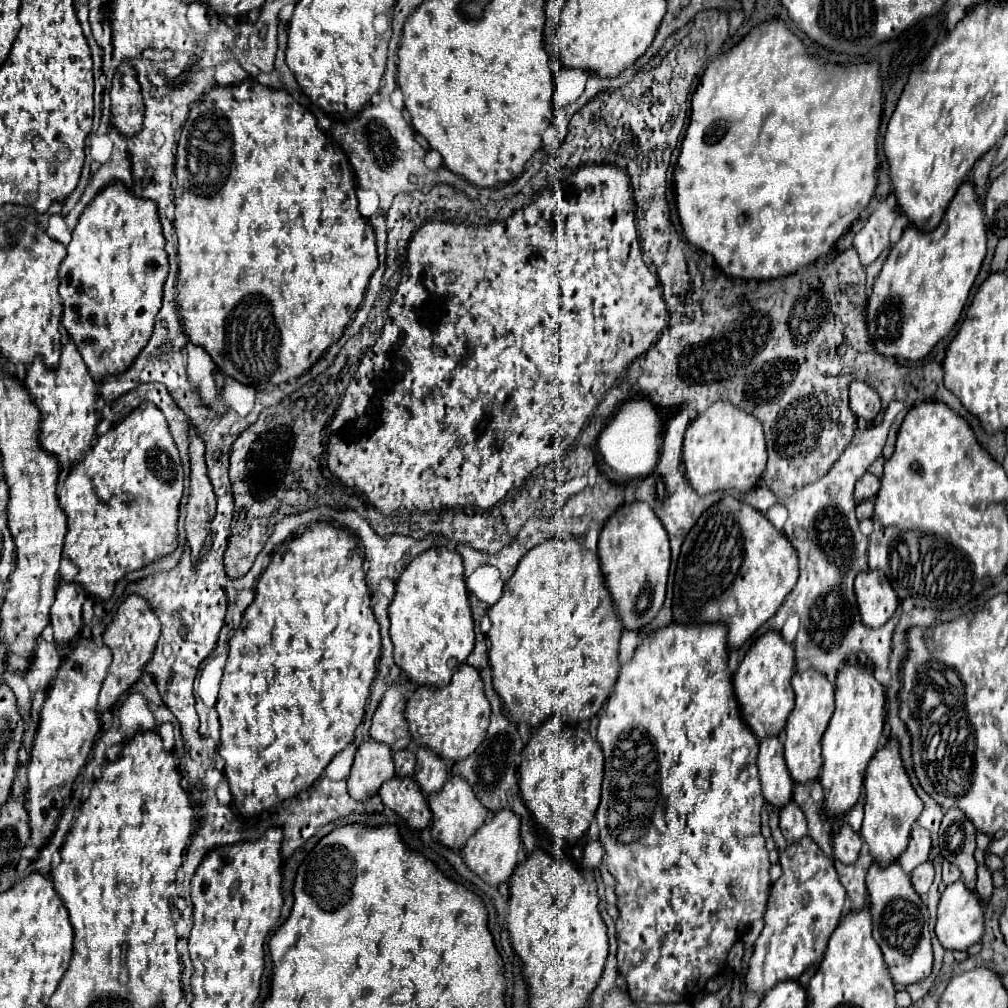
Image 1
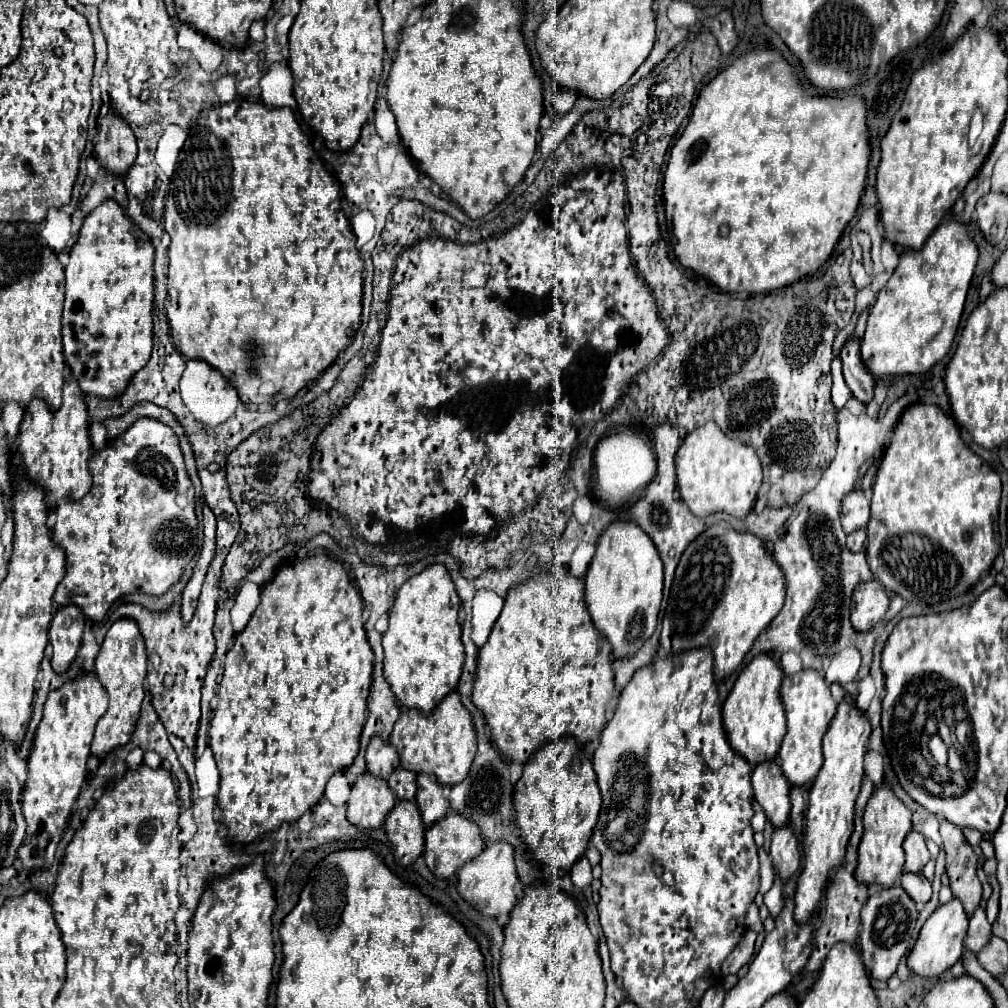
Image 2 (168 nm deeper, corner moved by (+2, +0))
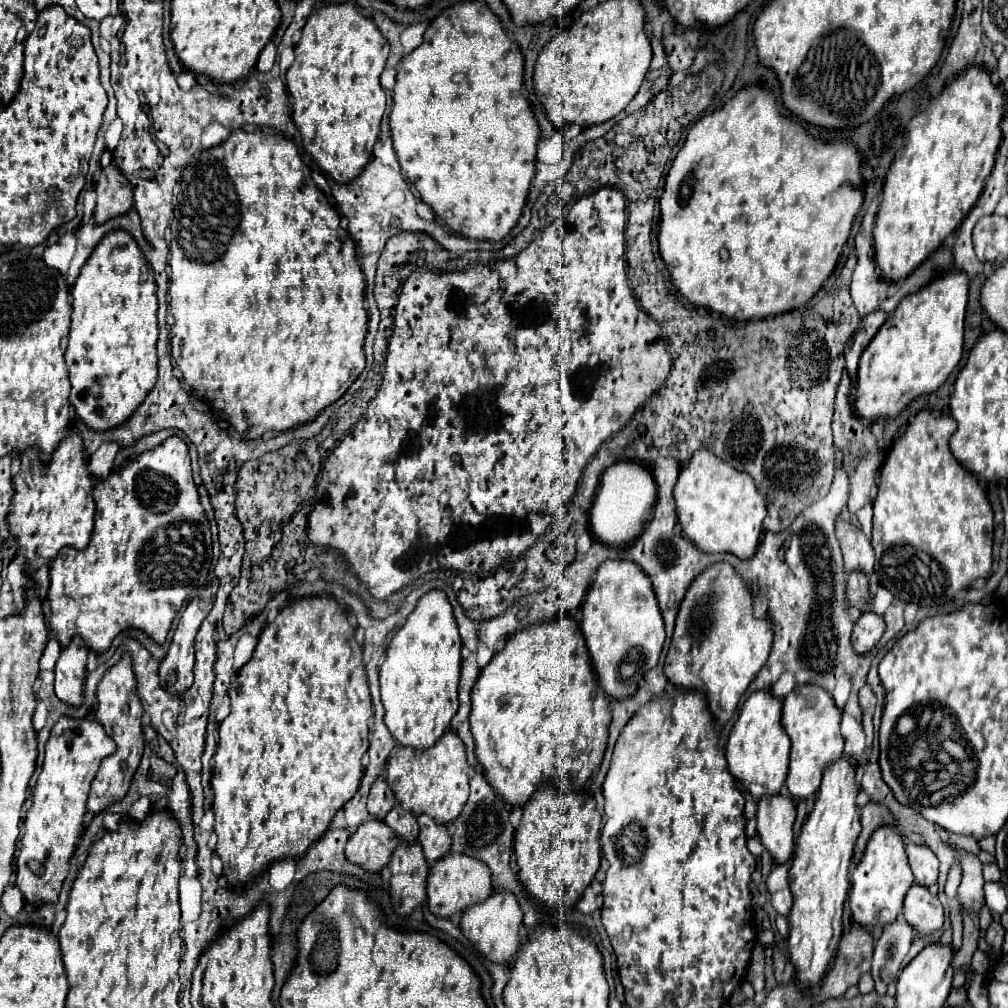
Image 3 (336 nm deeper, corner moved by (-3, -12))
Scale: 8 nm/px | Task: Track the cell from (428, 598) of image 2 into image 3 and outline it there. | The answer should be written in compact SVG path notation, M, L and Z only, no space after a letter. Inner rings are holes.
M430 590L424 594L416 608L406 618L406 624L394 634L386 658L380 666L380 692L382 704L386 708L386 726L392 736L402 746L412 748L430 748L450 726L452 716L458 710L458 682L460 682L460 666L462 666L462 642L458 636L458 624L454 620L454 610L448 602L446 592Z

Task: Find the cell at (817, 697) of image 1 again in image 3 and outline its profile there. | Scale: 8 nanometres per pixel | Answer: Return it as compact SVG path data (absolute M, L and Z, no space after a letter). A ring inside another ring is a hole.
M816 684L796 686L788 696L782 698L782 726L792 742L786 786L794 798L814 796L820 788L824 768L842 754L844 738L840 734L840 720L840 708L834 704L832 696Z

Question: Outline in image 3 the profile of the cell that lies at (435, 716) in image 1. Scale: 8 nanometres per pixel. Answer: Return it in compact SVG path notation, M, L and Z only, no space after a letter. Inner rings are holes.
M448 728L446 734L432 748L416 750L416 748L398 746L388 760L386 780L396 792L396 800L406 810L412 810L416 816L426 812L438 824L446 824L462 812L468 800L468 792L470 792L468 770L470 768L466 762L466 746L462 744L462 740L458 740L456 732Z

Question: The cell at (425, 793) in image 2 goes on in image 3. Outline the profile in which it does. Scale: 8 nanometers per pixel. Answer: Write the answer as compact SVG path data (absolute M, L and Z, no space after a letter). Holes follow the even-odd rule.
M424 814L418 816L418 824L420 824L418 840L422 844L428 864L432 864L450 850L450 846L452 846L450 832L446 826L438 826L436 820L432 820L430 816L424 816Z

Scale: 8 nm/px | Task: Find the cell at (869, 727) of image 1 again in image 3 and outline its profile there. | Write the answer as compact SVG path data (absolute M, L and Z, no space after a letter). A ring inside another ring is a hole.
M842 754L838 762L826 768L814 810L810 812L796 840L796 860L792 862L788 874L794 896L794 906L788 914L788 952L796 968L798 984L802 988L818 984L842 936L842 906L850 890L848 872L854 844L860 834L860 808L856 804L858 792L860 788L856 782L856 766L848 754Z

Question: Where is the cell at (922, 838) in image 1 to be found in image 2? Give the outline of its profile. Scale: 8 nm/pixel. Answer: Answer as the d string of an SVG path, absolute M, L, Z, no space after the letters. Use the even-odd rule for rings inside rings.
M911 830L903 842L903 850L905 850L905 856L907 856L907 862L905 862L905 870L907 872L921 872L923 866L929 862L929 850L925 846L925 838Z

